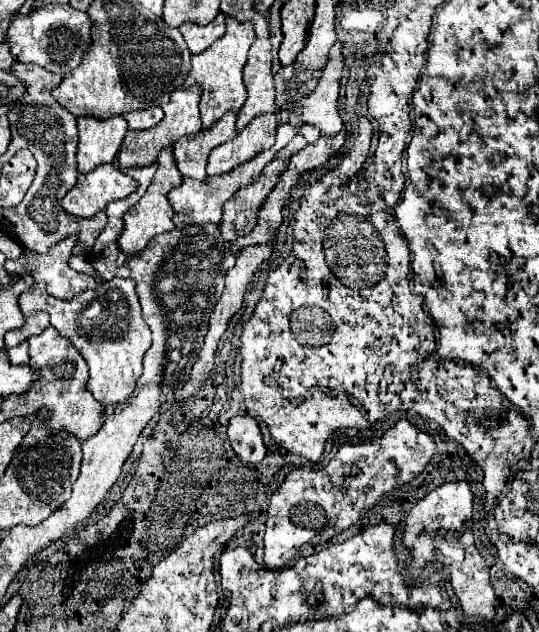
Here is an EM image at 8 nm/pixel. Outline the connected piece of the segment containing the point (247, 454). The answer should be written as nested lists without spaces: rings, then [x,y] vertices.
[[[235,416],[231,418],[227,426],[227,436],[229,442],[235,450],[235,454],[241,458],[245,464],[257,464],[265,458],[267,448],[261,438],[259,424],[251,416]]]

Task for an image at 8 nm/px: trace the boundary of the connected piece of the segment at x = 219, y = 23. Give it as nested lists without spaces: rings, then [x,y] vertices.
[[[217,14],[217,18],[207,26],[195,26],[195,24],[183,24],[179,26],[179,32],[183,34],[187,48],[191,54],[205,52],[217,38],[225,34],[225,16]]]

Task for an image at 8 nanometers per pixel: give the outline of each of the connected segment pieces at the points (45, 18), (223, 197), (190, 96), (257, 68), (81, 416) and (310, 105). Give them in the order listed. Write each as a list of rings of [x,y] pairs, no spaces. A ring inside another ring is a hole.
[[[47,4],[35,8],[29,16],[15,18],[7,30],[7,42],[11,44],[15,60],[37,64],[65,76],[81,64],[83,54],[89,50],[91,30],[93,20],[87,12],[81,12],[69,4]]]
[[[281,124],[277,128],[277,138],[275,138],[275,146],[261,152],[257,158],[245,162],[243,166],[237,166],[235,170],[231,170],[229,174],[221,174],[221,176],[209,176],[207,182],[197,182],[193,178],[183,178],[183,184],[173,188],[167,198],[175,210],[175,216],[173,216],[173,222],[177,228],[185,228],[185,226],[205,226],[209,222],[213,222],[215,226],[221,224],[221,214],[223,214],[223,204],[241,188],[241,186],[247,186],[249,182],[255,182],[259,176],[261,176],[261,170],[269,164],[269,160],[273,160],[273,156],[297,134],[303,134],[301,130],[293,128],[291,124]]]
[[[191,86],[187,90],[175,90],[171,94],[171,100],[169,104],[163,104],[163,112],[165,112],[165,118],[151,130],[141,130],[141,132],[135,132],[135,130],[129,130],[123,138],[123,144],[121,144],[121,150],[119,150],[119,166],[121,168],[145,168],[145,166],[151,166],[157,162],[157,156],[159,152],[165,148],[165,146],[173,146],[173,142],[177,142],[179,136],[191,136],[191,134],[197,134],[201,130],[201,118],[199,118],[199,96],[201,96],[201,88],[199,86]]]
[[[255,38],[249,48],[249,58],[243,70],[247,100],[237,112],[237,130],[243,130],[253,116],[275,112],[275,88],[271,74],[271,44],[269,40]]]
[[[53,326],[45,328],[39,336],[29,338],[29,356],[31,356],[29,366],[33,366],[37,380],[29,384],[23,396],[31,396],[31,400],[39,402],[39,408],[47,408],[47,418],[43,420],[43,426],[45,430],[49,430],[49,434],[57,430],[69,430],[69,434],[79,438],[79,442],[85,442],[85,438],[91,438],[101,428],[103,408],[85,388],[89,378],[87,362],[69,344],[71,342],[61,338]]]
[[[337,42],[329,52],[329,62],[323,68],[323,76],[319,78],[317,88],[303,100],[299,100],[293,110],[289,110],[297,112],[303,124],[319,128],[323,138],[331,138],[343,128],[343,122],[337,112],[341,70],[343,70],[343,54],[341,42]]]

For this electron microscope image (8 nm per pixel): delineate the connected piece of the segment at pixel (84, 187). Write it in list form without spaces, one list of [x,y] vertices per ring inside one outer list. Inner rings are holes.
[[[101,164],[93,172],[79,176],[77,184],[65,194],[61,206],[67,214],[91,218],[111,200],[121,200],[137,190],[137,182],[113,164]]]

